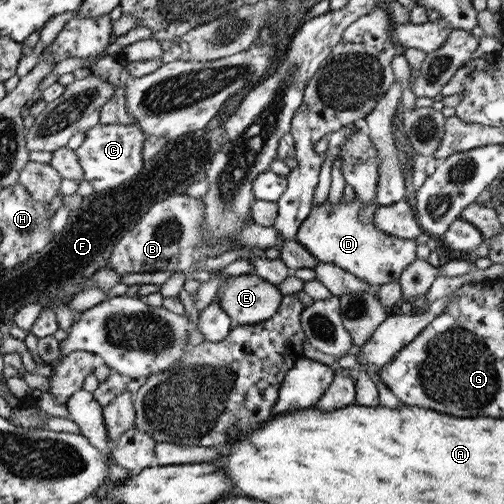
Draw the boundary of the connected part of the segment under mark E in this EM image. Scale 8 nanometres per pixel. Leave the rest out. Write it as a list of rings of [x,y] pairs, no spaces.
[[[255,274],[237,275],[220,283],[214,299],[235,325],[267,320],[278,309],[282,296],[277,285]]]

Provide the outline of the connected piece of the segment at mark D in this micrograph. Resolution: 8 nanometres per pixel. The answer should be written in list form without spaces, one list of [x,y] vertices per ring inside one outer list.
[[[355,195],[355,197],[351,198],[351,201],[344,200],[341,197],[335,204],[331,204],[326,199],[322,204],[313,205],[309,214],[298,226],[294,239],[301,243],[301,246],[306,248],[316,261],[332,264],[352,274],[360,281],[372,284],[377,288],[386,282],[400,281],[402,270],[417,259],[415,257],[415,246],[417,244],[415,244],[415,239],[405,240],[394,237],[373,226],[372,215],[374,214],[374,209],[378,207],[374,199],[370,203],[362,203],[362,200],[359,200]]]

